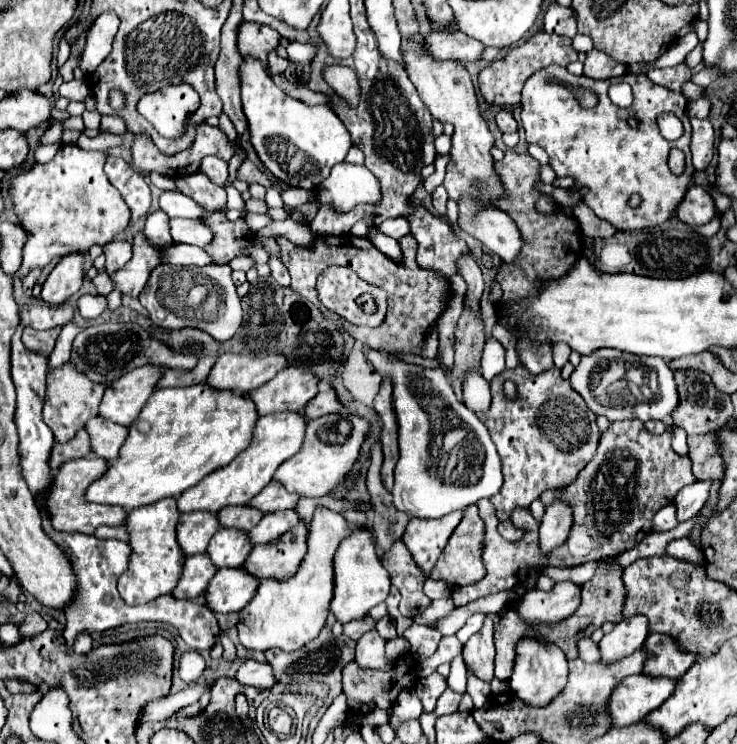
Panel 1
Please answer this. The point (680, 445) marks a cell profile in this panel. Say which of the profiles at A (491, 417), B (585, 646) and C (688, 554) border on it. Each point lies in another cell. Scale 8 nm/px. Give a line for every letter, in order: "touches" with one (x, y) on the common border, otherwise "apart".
A: touches (582, 398)
B: apart
C: apart

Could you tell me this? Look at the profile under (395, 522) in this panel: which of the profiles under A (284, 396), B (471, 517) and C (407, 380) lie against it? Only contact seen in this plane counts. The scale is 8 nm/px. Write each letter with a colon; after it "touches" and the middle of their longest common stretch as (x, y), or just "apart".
A: apart
B: apart
C: touches (398, 509)

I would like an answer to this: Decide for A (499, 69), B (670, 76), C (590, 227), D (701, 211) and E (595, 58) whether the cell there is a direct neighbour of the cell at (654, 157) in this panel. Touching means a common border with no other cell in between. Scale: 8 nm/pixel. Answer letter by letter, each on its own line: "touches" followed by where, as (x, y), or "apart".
A: touches (536, 71)
B: touches (661, 85)
C: touches (597, 215)
D: touches (683, 197)
E: touches (604, 79)

